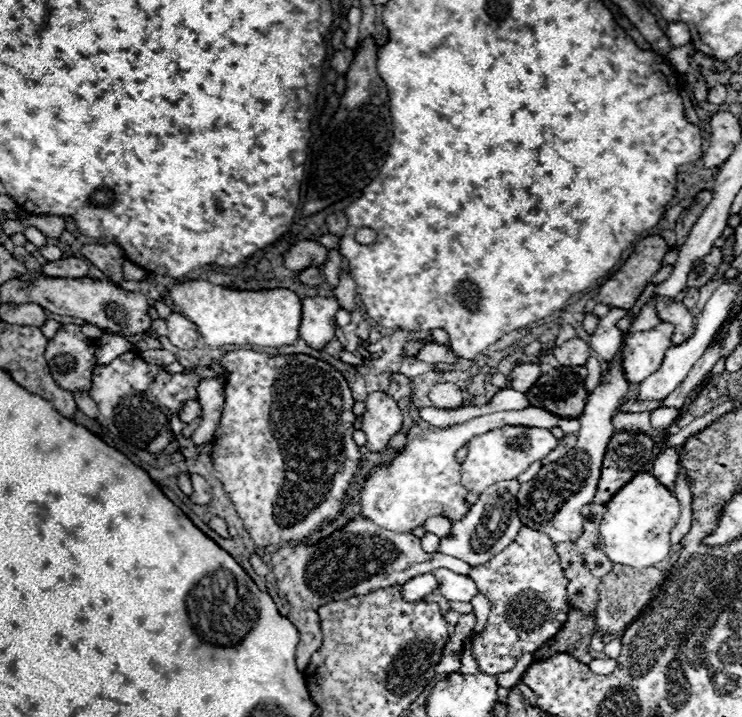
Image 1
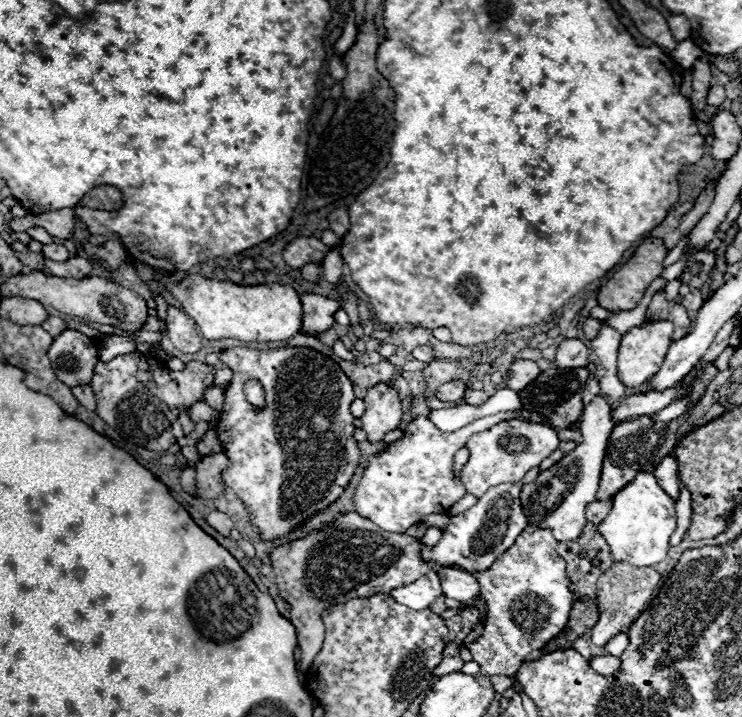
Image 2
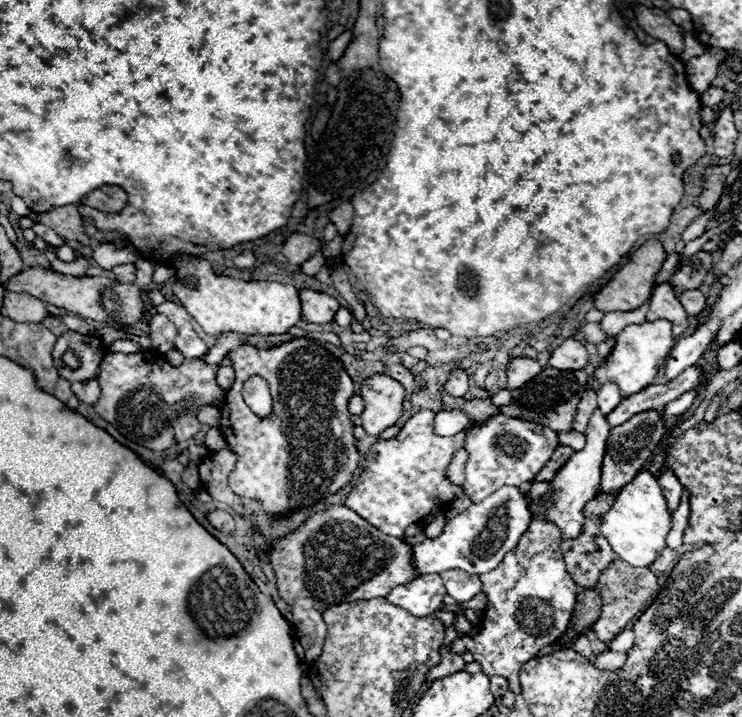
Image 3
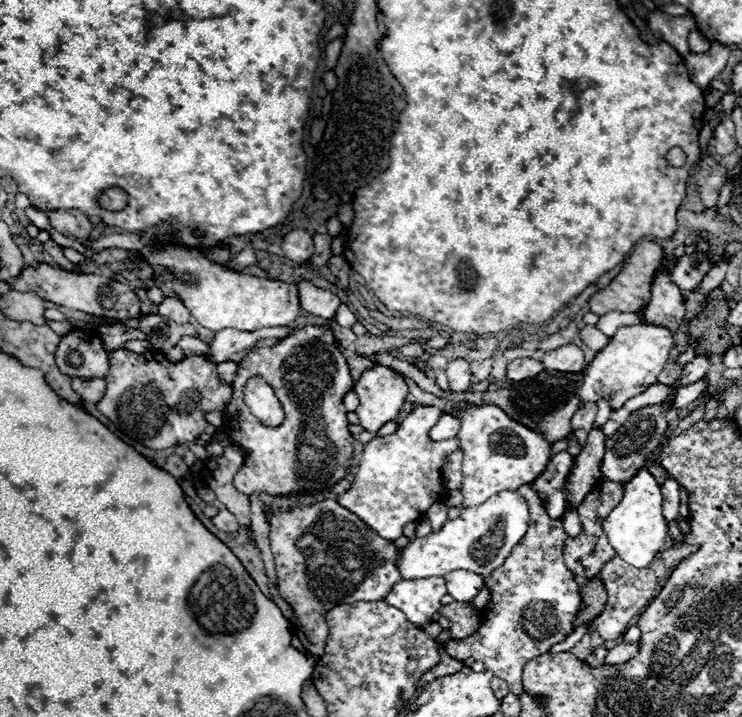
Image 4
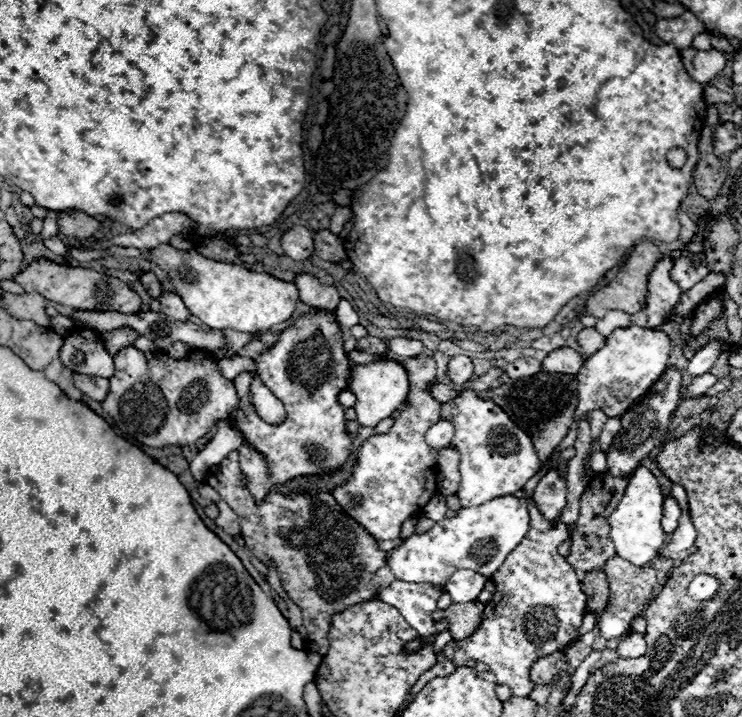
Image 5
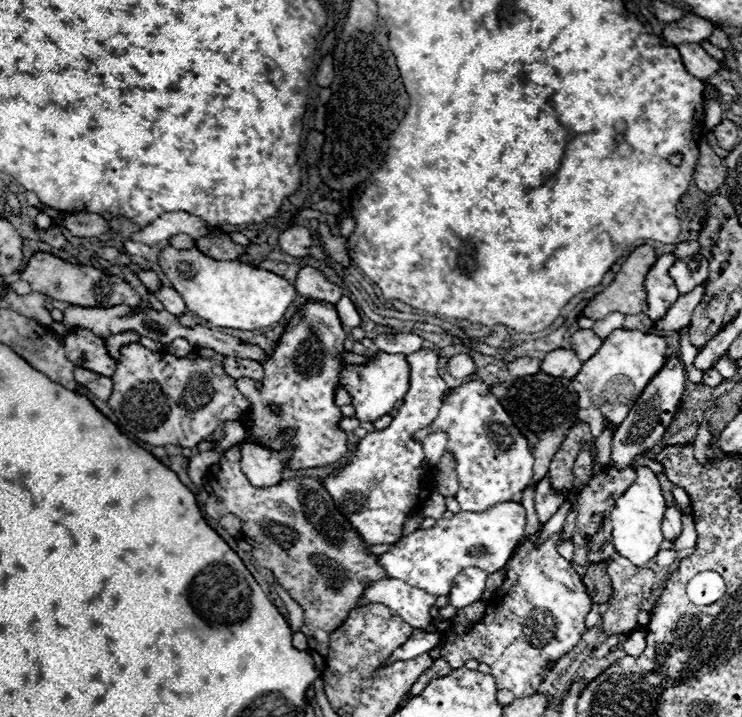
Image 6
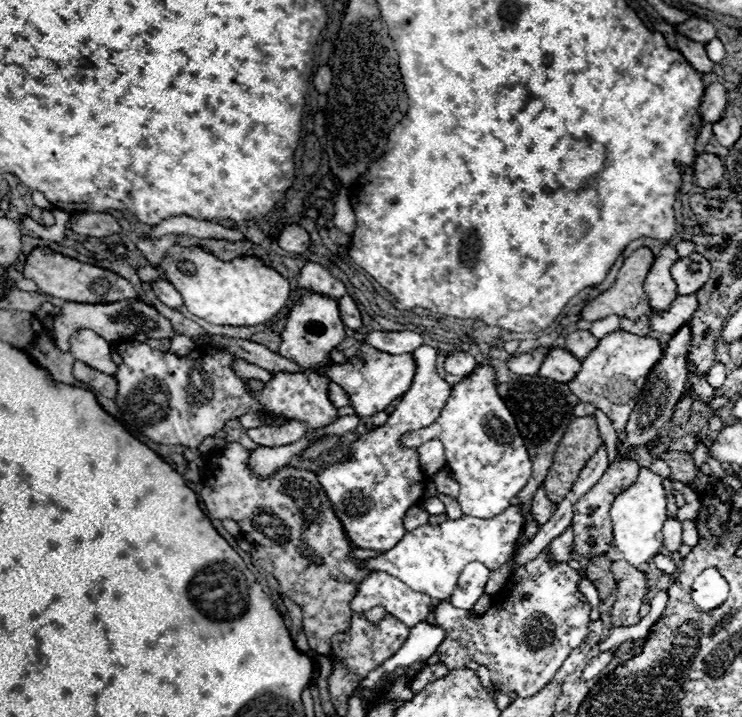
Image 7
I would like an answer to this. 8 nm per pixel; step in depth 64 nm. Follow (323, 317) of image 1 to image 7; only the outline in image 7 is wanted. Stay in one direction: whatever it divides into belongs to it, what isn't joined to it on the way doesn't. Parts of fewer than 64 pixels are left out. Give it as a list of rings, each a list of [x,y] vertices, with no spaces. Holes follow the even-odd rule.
[[[308,262],[308,266],[302,268],[300,276],[298,276],[298,286],[310,292],[318,292],[324,294],[328,298],[342,298],[346,294],[346,286],[336,280],[328,268],[324,268],[322,264],[316,262]]]

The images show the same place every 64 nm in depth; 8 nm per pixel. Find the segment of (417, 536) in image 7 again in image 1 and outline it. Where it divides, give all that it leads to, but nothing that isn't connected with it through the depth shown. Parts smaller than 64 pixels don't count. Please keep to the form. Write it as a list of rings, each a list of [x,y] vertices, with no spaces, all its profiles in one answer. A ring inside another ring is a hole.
[[[518,480],[500,482],[500,484],[486,488],[480,494],[478,502],[470,506],[470,510],[466,512],[462,522],[452,522],[450,534],[442,538],[438,552],[460,558],[462,562],[466,562],[470,566],[480,566],[480,564],[486,564],[488,560],[492,560],[506,546],[510,546],[522,528],[520,518],[516,518],[516,512],[514,512],[518,488],[520,488]]]

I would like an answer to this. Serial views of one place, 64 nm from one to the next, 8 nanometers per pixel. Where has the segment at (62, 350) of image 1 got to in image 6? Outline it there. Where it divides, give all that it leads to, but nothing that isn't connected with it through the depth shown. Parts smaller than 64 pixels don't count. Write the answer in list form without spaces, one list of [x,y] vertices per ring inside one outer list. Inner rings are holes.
[[[78,328],[70,332],[64,340],[64,350],[76,366],[88,368],[102,376],[112,376],[116,370],[116,362],[106,350],[106,342],[92,330]]]

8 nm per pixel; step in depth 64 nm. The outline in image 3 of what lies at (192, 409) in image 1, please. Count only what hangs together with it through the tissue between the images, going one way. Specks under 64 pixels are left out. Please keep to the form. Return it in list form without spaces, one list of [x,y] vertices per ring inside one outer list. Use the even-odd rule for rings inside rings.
[[[212,406],[200,408],[198,420],[200,420],[202,424],[208,424],[208,426],[216,426],[216,428],[218,428],[218,422],[220,422],[220,408],[212,408]]]

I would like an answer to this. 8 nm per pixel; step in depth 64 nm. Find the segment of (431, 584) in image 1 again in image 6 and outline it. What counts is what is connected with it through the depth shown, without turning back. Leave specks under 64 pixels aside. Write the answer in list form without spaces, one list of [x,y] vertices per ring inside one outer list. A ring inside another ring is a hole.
[[[388,576],[378,582],[370,582],[362,598],[358,600],[358,606],[378,604],[378,602],[394,610],[404,622],[408,622],[414,628],[434,630],[434,626],[430,624],[430,608],[434,606],[436,598],[428,596],[428,592],[412,588],[402,580],[394,580]]]

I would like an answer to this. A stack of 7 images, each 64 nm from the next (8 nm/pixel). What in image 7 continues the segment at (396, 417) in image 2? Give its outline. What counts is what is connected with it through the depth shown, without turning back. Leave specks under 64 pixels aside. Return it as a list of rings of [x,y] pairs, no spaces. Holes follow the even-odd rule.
[[[362,344],[356,356],[352,356],[348,362],[318,366],[316,372],[322,376],[328,376],[334,384],[342,386],[348,392],[350,402],[358,416],[372,416],[384,410],[394,398],[400,398],[410,388],[414,374],[416,374],[416,362],[412,354],[388,356],[386,352],[380,352],[368,344]]]

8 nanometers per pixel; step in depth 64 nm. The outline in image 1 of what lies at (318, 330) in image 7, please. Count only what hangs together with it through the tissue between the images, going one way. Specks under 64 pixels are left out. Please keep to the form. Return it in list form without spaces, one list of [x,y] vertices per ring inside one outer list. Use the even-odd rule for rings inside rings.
[[[232,350],[226,352],[222,356],[222,366],[230,372],[228,380],[226,380],[226,400],[224,400],[224,410],[222,410],[222,418],[220,424],[214,432],[214,442],[216,442],[216,450],[212,452],[212,460],[214,460],[214,476],[224,484],[224,490],[228,492],[240,520],[244,522],[244,528],[250,532],[252,540],[256,546],[270,546],[270,544],[280,544],[280,542],[294,542],[294,540],[304,540],[306,536],[314,534],[316,530],[320,530],[320,526],[324,526],[328,520],[334,520],[340,510],[342,510],[342,498],[346,496],[356,472],[358,472],[358,462],[360,462],[360,450],[358,444],[352,438],[354,432],[354,398],[352,398],[352,390],[346,382],[346,378],[342,376],[340,370],[336,370],[334,366],[330,366],[324,360],[312,358],[308,354],[286,354],[286,356],[270,356],[266,352],[254,352],[254,350]]]

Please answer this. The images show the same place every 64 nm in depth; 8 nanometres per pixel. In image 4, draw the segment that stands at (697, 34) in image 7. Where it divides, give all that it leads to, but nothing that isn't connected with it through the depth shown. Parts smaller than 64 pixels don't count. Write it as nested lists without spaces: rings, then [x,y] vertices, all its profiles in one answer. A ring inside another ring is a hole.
[[[650,12],[648,26],[654,32],[654,36],[658,36],[664,42],[668,42],[670,46],[674,46],[678,54],[684,54],[690,50],[688,34],[692,30],[696,30],[696,20],[690,12],[686,16],[678,16],[678,18],[668,16],[664,12]]]

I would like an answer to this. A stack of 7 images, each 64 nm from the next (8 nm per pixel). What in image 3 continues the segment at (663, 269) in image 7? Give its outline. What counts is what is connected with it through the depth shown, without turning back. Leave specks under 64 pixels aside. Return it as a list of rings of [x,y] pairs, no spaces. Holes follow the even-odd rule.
[[[662,282],[654,286],[652,298],[650,298],[650,308],[646,314],[648,322],[654,320],[668,320],[672,322],[672,334],[678,338],[686,332],[688,328],[688,314],[680,300],[676,298],[676,292],[672,290],[670,282]]]

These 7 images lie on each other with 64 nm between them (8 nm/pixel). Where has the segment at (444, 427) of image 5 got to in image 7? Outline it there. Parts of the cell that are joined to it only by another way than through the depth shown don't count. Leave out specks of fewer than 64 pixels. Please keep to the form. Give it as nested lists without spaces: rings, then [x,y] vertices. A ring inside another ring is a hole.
[[[430,440],[426,444],[422,444],[418,448],[418,456],[420,456],[420,468],[426,476],[434,476],[438,474],[446,460],[444,460],[444,448],[442,448],[442,442],[440,440]]]

